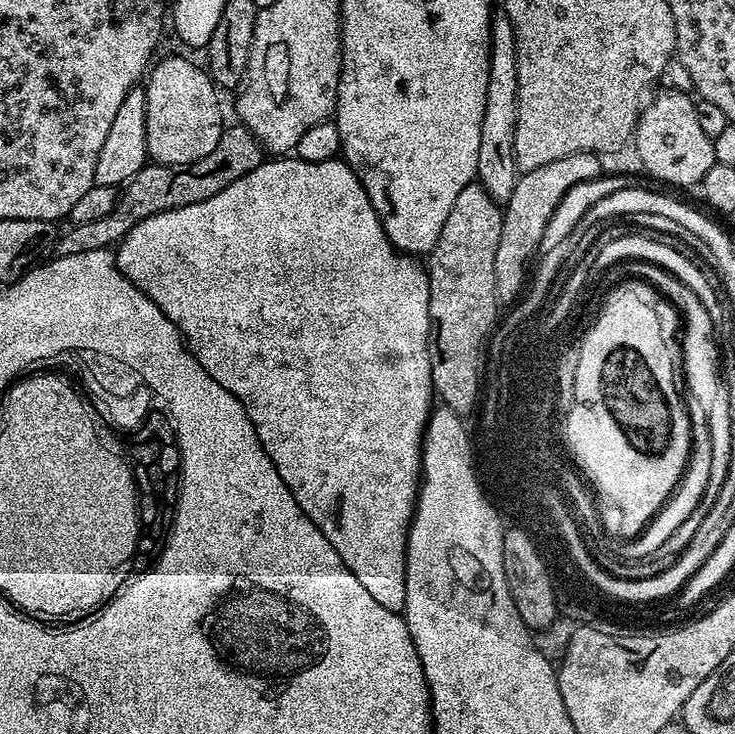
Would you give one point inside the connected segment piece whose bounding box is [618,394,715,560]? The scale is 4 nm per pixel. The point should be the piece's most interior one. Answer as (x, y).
(693, 482)

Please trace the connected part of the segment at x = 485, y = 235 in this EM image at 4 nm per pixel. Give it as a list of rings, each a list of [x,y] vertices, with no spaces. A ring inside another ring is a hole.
[[[478,182],[458,193],[442,234],[426,256],[430,286],[432,385],[439,403],[456,413],[472,404],[476,393],[477,349],[491,323],[498,322],[492,253],[492,207],[498,203]]]

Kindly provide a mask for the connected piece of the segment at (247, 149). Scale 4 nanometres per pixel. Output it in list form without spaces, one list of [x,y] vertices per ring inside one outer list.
[[[236,122],[234,126],[225,127],[222,138],[206,158],[198,158],[198,162],[190,162],[182,166],[157,164],[149,162],[137,176],[123,185],[114,210],[106,214],[106,218],[98,218],[98,222],[86,222],[69,227],[69,232],[59,237],[54,245],[56,256],[82,254],[99,248],[111,249],[119,245],[128,233],[142,218],[150,218],[154,214],[162,214],[166,210],[178,210],[182,206],[194,206],[194,202],[206,202],[206,198],[214,198],[230,182],[238,182],[250,170],[254,170],[266,159],[265,149],[256,135],[243,124]]]

